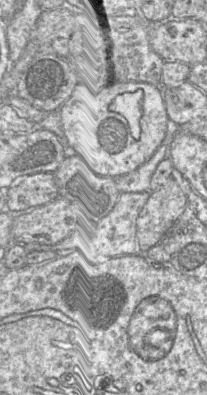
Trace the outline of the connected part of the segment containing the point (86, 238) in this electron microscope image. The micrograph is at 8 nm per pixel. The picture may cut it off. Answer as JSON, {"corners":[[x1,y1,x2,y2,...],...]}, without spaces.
{"corners":[[123,192,120,193,118,201,111,212,96,223,95,234,90,234,78,228,63,241,56,245,27,243,22,244,27,252,52,251,55,253,63,250,78,250,86,260,91,264,99,264,108,259,133,254,142,254,139,252,139,246,136,237,137,217,146,204,150,192]]}

